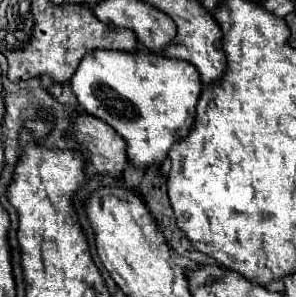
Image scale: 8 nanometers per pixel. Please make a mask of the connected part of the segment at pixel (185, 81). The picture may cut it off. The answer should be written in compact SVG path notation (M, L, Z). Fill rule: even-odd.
M112 49L88 51L72 75L70 85L84 111L102 119L126 139L134 167L162 163L180 133L182 137L188 135L202 91L200 75L192 63L156 55L148 49L130 53Z

